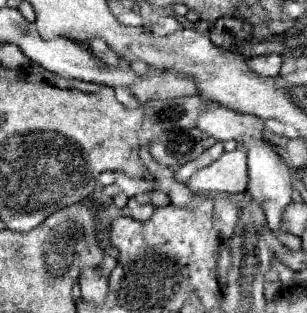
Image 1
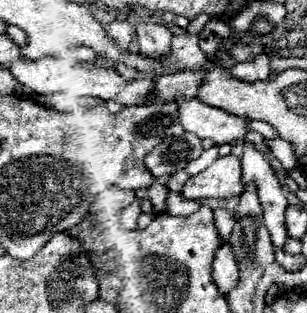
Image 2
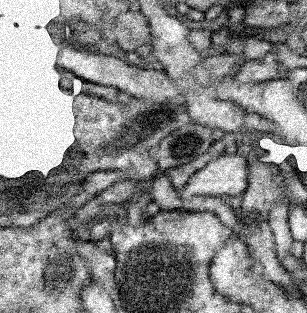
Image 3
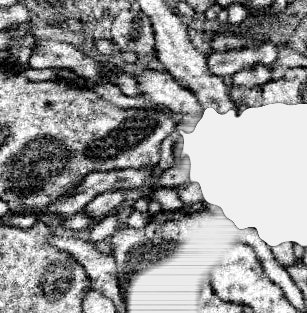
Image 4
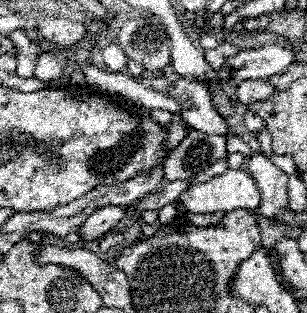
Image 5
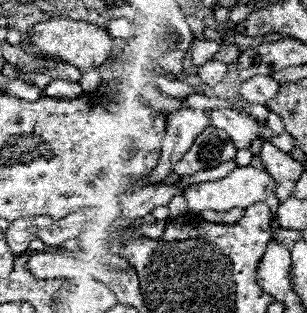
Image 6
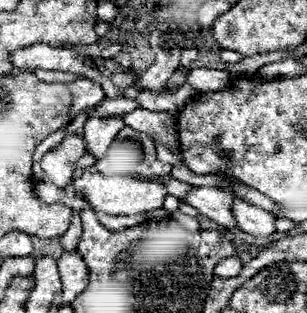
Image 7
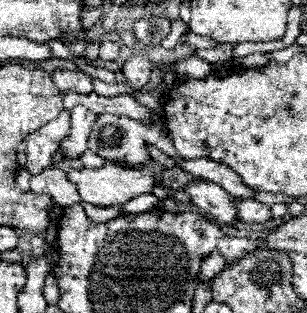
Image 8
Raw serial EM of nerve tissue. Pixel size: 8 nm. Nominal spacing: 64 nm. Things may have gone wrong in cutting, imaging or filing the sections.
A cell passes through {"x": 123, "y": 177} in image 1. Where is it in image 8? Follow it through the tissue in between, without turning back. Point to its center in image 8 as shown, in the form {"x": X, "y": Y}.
{"x": 247, "y": 210}

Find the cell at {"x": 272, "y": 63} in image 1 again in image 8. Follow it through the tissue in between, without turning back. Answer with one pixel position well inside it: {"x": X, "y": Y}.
{"x": 77, "y": 82}

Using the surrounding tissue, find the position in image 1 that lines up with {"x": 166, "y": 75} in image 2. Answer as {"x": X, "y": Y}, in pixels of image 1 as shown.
{"x": 176, "y": 68}

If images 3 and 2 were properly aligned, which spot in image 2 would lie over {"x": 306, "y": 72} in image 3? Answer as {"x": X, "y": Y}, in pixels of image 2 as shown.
{"x": 296, "y": 72}

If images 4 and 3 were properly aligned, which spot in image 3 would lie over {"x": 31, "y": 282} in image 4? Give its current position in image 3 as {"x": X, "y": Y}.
{"x": 31, "y": 282}

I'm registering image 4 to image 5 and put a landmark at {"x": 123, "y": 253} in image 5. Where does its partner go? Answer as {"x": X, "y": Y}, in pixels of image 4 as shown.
{"x": 113, "y": 244}

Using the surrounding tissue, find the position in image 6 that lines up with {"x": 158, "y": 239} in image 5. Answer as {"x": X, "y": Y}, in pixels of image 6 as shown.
{"x": 169, "y": 232}

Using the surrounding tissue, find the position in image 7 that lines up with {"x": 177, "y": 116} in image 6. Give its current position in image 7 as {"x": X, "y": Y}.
{"x": 164, "y": 116}

